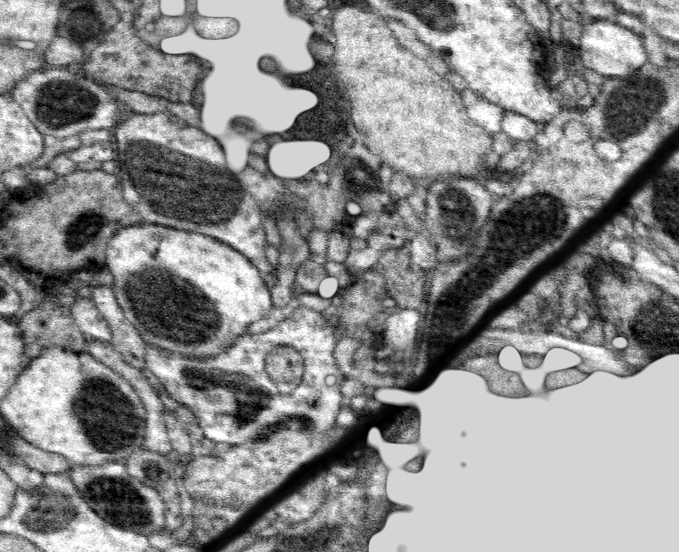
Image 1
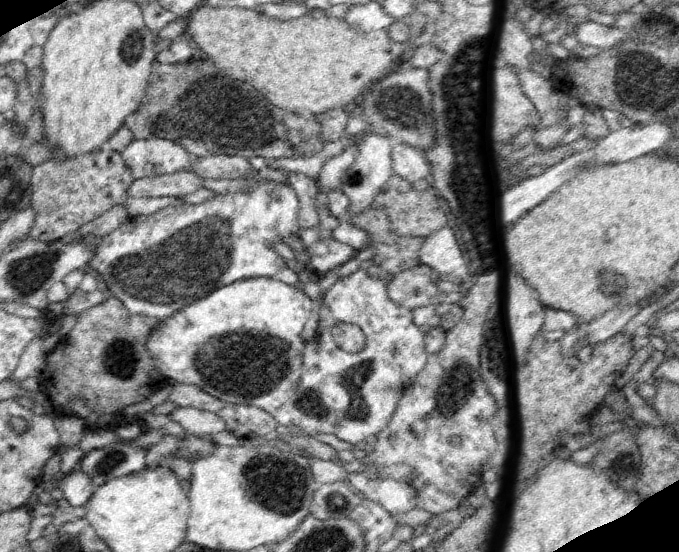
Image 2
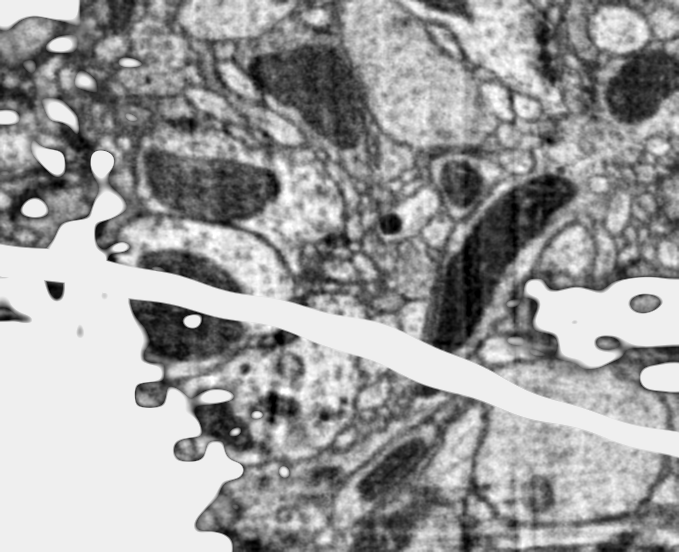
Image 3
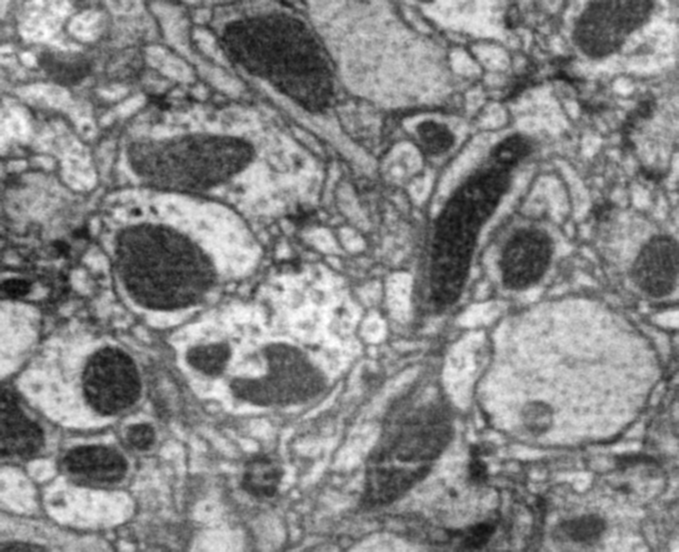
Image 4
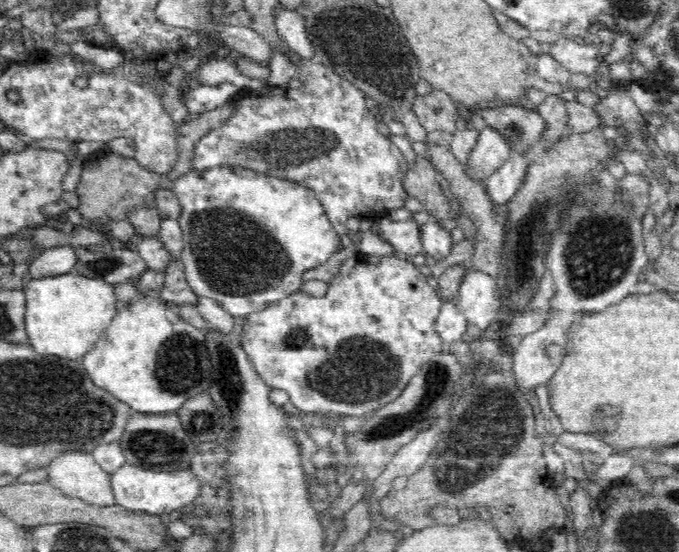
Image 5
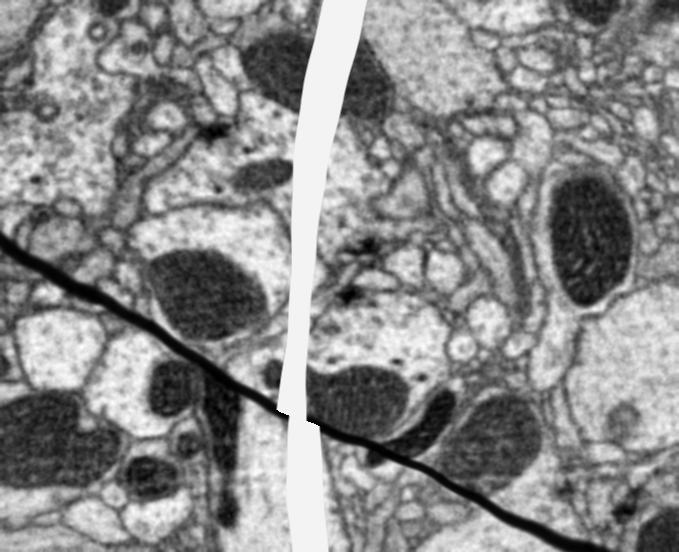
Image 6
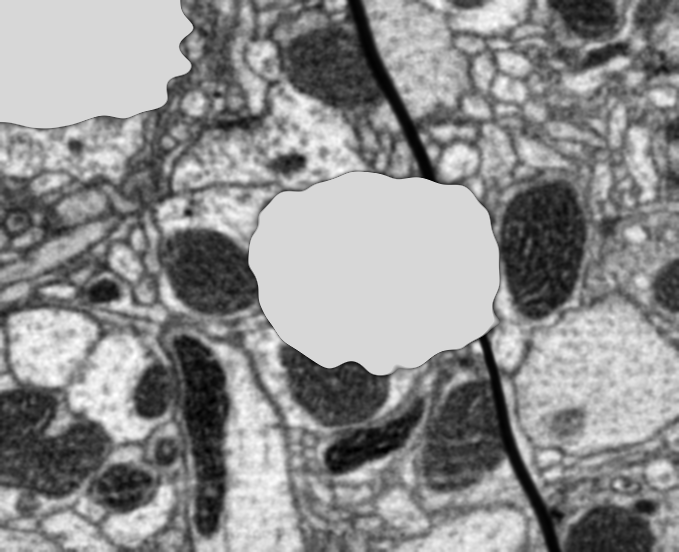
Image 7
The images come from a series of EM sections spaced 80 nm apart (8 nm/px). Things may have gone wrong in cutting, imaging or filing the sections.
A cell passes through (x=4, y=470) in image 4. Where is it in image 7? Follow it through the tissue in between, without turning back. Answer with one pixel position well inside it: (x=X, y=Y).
(x=65, y=528)

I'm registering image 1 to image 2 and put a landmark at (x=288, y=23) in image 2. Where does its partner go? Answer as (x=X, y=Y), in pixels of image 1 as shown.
(x=417, y=62)

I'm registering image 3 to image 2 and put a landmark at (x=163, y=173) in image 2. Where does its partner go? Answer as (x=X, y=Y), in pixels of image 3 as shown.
(x=237, y=106)

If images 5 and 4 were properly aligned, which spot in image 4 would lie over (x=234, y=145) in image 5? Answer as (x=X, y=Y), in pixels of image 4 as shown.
(x=155, y=160)

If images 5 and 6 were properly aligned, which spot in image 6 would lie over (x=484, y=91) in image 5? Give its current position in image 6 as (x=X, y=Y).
(x=461, y=104)

